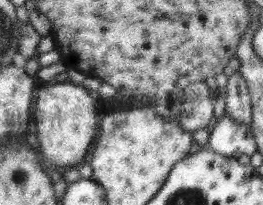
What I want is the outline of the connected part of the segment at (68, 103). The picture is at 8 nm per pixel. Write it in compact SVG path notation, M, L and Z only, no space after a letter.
M52 81L41 85L32 114L33 129L44 158L59 166L71 167L71 164L77 164L87 156L97 134L97 110L95 100L82 84L77 86L77 83L71 84L71 81L64 81L63 84Z

